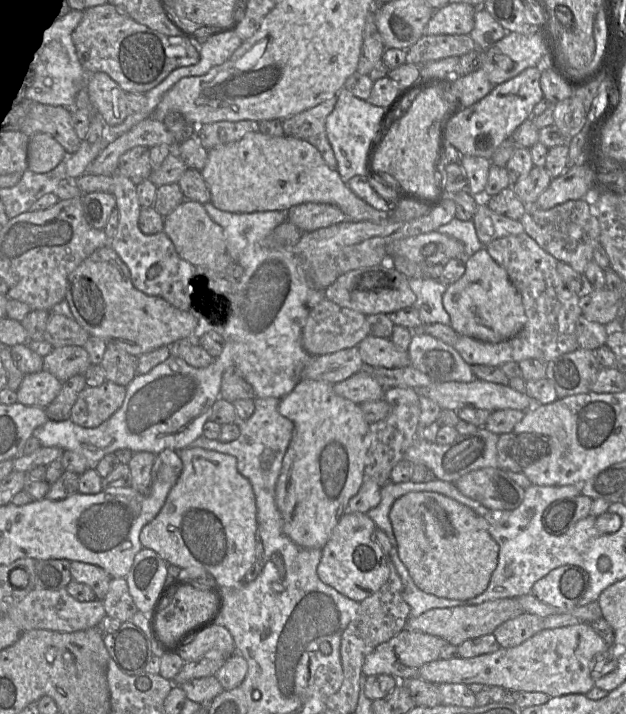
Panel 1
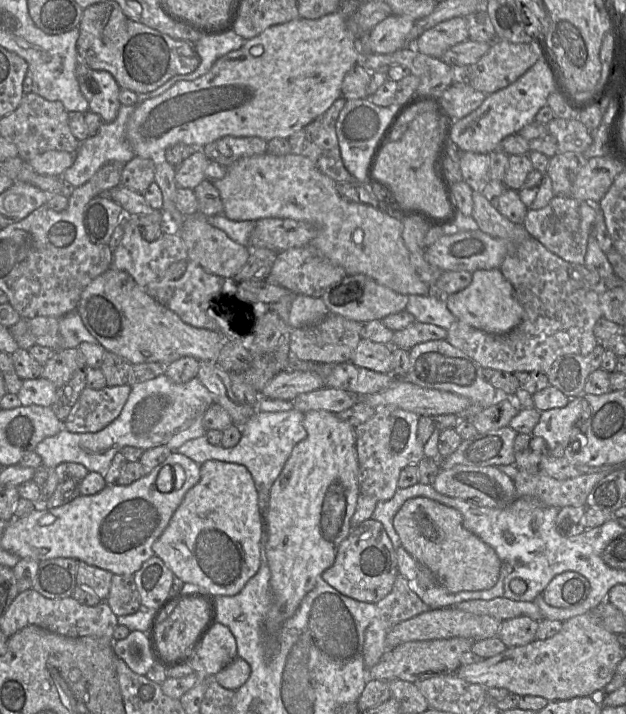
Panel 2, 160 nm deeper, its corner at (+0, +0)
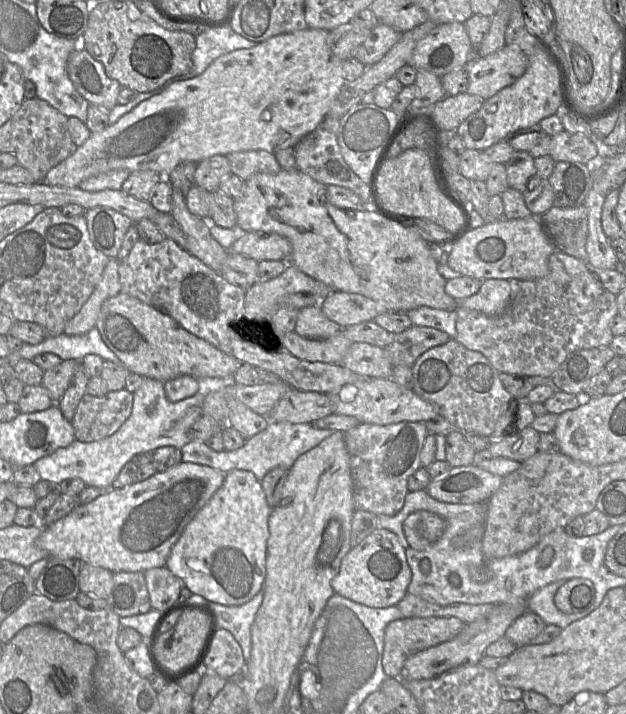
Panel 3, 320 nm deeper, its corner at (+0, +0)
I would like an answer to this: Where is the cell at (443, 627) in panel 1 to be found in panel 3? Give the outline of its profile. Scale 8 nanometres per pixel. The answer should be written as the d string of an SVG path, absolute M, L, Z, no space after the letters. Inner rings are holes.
M412 617L391 621L384 630L382 667L386 676L400 678L409 656L453 639L464 626L465 623L456 617Z

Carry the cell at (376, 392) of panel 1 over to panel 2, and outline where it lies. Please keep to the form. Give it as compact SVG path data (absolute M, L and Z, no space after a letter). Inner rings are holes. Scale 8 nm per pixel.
M323 387L308 393L296 396L293 400L293 408L306 413L313 410L324 410L332 413L342 412L353 406L359 396L348 391Z

